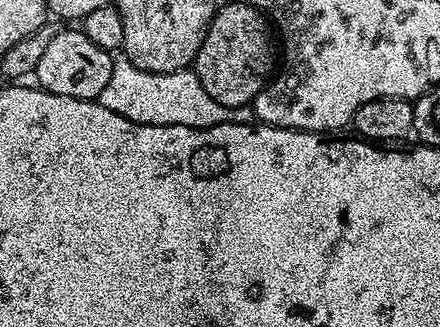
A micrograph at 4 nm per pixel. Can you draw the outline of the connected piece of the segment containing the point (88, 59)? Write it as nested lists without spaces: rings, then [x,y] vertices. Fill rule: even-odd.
[[[62,29],[55,37],[51,37],[37,66],[35,83],[41,90],[59,97],[96,100],[111,78],[113,61],[114,56],[110,52],[99,49],[99,45],[95,45],[95,41],[91,41],[91,37],[84,35],[80,29]]]

